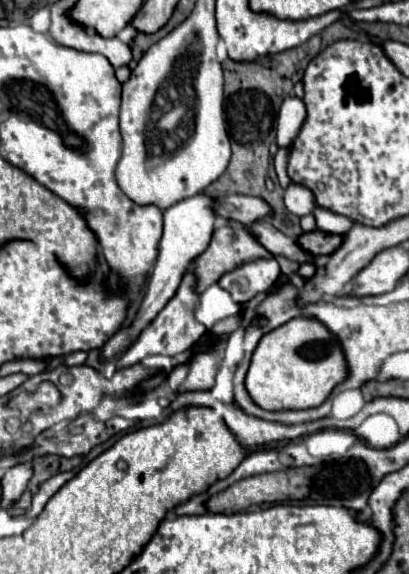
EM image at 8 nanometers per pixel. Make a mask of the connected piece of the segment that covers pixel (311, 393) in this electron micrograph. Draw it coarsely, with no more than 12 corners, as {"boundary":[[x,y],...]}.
{"boundary":[[315,317],[261,337],[245,387],[267,411],[319,407],[349,375]]}

